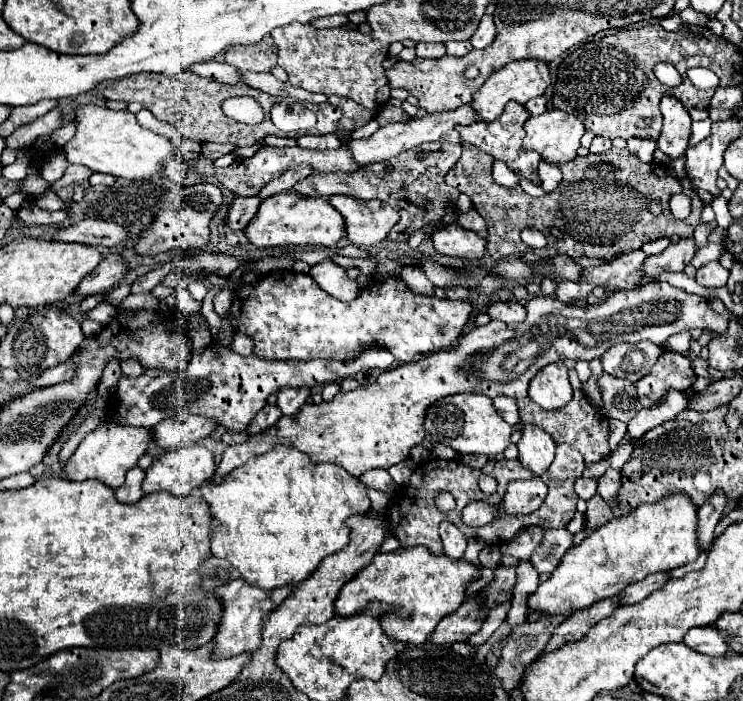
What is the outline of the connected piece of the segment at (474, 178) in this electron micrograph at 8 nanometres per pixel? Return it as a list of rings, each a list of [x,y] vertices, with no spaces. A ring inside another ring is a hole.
[[[463,143],[463,155],[453,165],[453,169],[445,175],[447,185],[459,189],[461,193],[469,195],[473,201],[473,207],[477,213],[487,221],[489,227],[489,239],[487,239],[487,251],[493,259],[505,259],[509,255],[523,255],[531,249],[521,241],[519,233],[525,227],[535,227],[541,233],[547,233],[547,247],[539,249],[539,257],[555,257],[559,253],[569,255],[571,259],[579,257],[599,257],[599,259],[611,259],[619,253],[641,249],[641,245],[649,241],[657,241],[663,237],[677,235],[679,239],[691,239],[695,227],[701,223],[701,209],[703,201],[699,199],[697,191],[685,189],[681,181],[675,177],[669,177],[665,173],[665,167],[657,161],[641,163],[635,155],[631,155],[627,149],[615,149],[611,147],[607,153],[601,155],[587,155],[587,157],[575,157],[573,161],[559,167],[563,173],[563,181],[559,187],[543,197],[531,197],[521,187],[501,187],[491,177],[491,157],[477,147]],[[603,161],[613,163],[619,171],[615,177],[597,179],[593,177],[587,167],[593,163]],[[673,193],[683,193],[691,197],[691,215],[689,219],[681,221],[675,219],[669,209],[669,199]],[[659,197],[663,203],[663,215],[653,217],[647,211],[647,203]],[[549,227],[561,229],[563,237],[557,239],[549,235]],[[581,227],[585,231],[581,231]],[[587,231],[591,235],[587,235]]]

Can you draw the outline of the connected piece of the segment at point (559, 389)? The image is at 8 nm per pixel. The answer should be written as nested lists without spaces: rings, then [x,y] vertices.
[[[563,361],[545,365],[537,377],[531,379],[529,397],[543,409],[561,409],[571,401],[573,389]]]

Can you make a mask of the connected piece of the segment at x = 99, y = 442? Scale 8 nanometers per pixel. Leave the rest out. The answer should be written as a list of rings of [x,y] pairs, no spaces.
[[[109,421],[101,423],[95,431],[87,433],[81,445],[75,449],[75,453],[69,457],[65,467],[61,469],[63,477],[71,481],[85,481],[85,479],[97,479],[105,483],[111,489],[117,489],[123,485],[125,473],[133,469],[139,461],[139,457],[147,451],[151,443],[151,433],[149,429],[139,429],[139,427],[123,427],[123,425],[113,425]]]

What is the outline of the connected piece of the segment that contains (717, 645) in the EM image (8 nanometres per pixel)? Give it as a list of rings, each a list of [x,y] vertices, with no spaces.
[[[693,627],[687,631],[683,643],[697,653],[709,655],[709,657],[721,657],[727,651],[727,639],[723,633],[719,633],[713,627]]]

